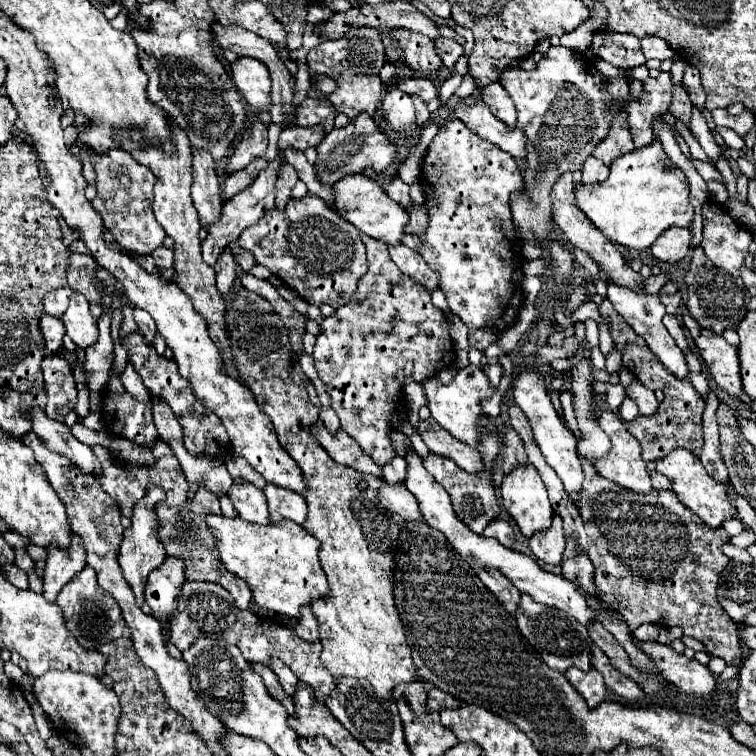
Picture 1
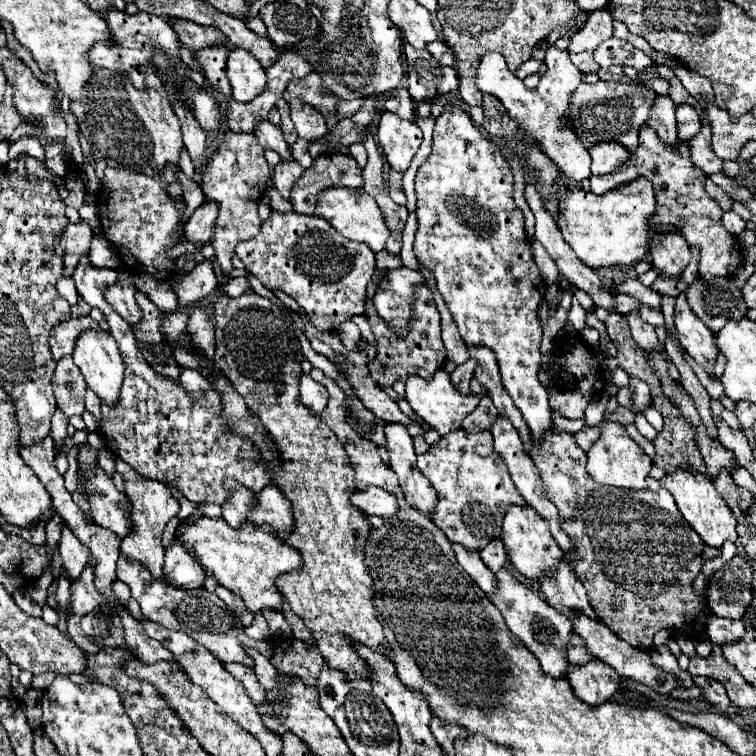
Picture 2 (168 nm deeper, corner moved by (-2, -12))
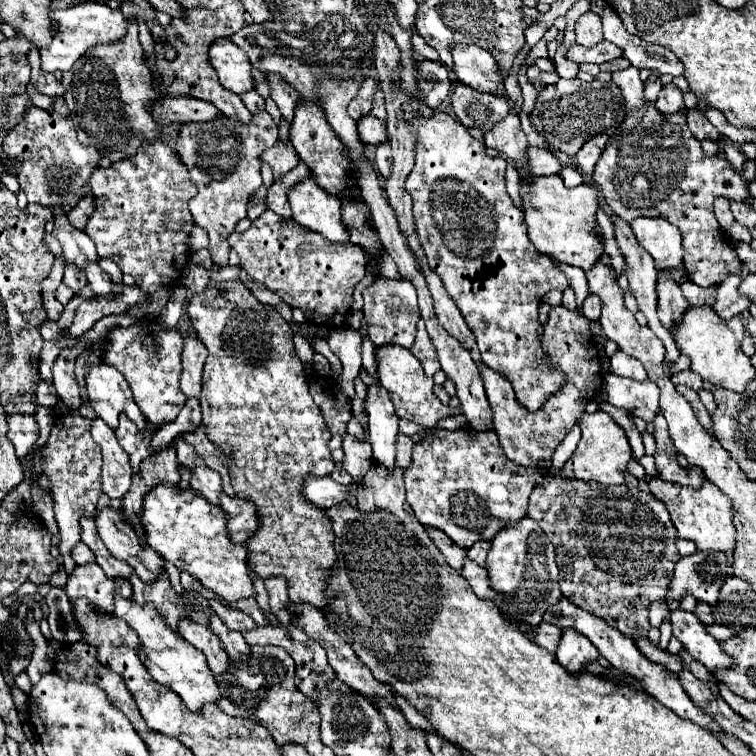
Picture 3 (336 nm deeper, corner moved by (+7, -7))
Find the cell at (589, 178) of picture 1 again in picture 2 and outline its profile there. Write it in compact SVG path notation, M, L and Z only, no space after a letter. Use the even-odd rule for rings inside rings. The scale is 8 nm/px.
M644 126L640 130L640 144L634 154L630 154L630 160L626 166L618 168L612 174L604 176L592 176L592 192L604 194L610 188L616 188L620 184L628 184L638 178L648 178L654 186L654 196L656 196L656 212L650 220L654 226L674 226L682 232L682 236L688 240L688 244L700 248L700 258L698 258L698 272L702 278L710 280L714 276L730 276L736 272L740 264L740 246L732 242L732 236L724 226L720 226L722 220L722 210L718 202L706 194L704 190L704 172L692 164L690 158L690 144L684 144L678 140L674 146L662 142L658 134L650 128Z

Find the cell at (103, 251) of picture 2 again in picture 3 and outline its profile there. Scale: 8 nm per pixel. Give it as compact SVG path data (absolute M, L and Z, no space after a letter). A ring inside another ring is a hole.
M99 259L99 267L103 269L103 271L107 271L115 281L119 281L117 285L117 291L115 291L115 295L119 295L119 291L123 291L123 273L119 271L119 267L111 261L111 259Z

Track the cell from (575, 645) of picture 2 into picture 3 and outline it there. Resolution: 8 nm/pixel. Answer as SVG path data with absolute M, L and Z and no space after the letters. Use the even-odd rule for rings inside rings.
M541 623L539 625L539 633L537 633L537 639L535 643L547 651L555 651L557 645L559 645L559 639L561 639L562 630L556 625L549 623Z

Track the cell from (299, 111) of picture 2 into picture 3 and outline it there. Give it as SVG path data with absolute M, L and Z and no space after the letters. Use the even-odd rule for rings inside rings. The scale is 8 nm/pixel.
M269 73L267 79L269 79L269 87L271 87L271 99L277 103L283 119L287 123L291 123L295 109L299 105L299 93L275 73Z

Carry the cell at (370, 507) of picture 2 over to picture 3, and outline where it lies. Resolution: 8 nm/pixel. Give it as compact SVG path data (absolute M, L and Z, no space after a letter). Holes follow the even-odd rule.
M331 477L309 479L303 485L303 495L307 497L307 501L311 501L323 509L329 509L343 501L349 501L349 487L333 481Z

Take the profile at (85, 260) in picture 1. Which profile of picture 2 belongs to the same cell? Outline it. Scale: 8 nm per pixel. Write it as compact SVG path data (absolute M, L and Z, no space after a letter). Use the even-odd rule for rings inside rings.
M62 276L62 278L56 282L56 290L58 290L58 294L60 294L62 298L68 300L70 306L76 304L78 292L76 292L76 286L74 286L74 280L72 280L72 278L64 278L64 276Z

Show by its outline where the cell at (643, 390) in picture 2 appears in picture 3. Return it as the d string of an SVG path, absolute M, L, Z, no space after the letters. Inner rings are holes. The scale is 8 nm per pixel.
M617 351L611 357L611 371L619 377L627 377L633 381L647 381L647 373L643 365L637 359L631 359L629 355L625 355L623 351Z

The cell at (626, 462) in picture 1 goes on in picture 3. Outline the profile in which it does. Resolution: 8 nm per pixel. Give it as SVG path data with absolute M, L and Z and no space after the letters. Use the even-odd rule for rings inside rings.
M597 409L595 413L583 413L579 425L581 425L581 441L571 457L575 467L575 477L583 481L597 481L603 485L625 483L627 463L633 459L631 445L625 437L625 431L601 409Z

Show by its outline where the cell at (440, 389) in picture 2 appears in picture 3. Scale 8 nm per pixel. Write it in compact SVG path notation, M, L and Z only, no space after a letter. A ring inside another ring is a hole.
M387 345L387 347L377 347L375 349L377 357L377 373L379 373L379 383L389 391L391 401L395 403L395 411L399 417L409 419L413 423L419 423L423 427L433 427L441 419L455 415L455 409L449 405L443 405L439 397L433 393L433 379L423 373L423 367L419 359L405 347L399 345Z

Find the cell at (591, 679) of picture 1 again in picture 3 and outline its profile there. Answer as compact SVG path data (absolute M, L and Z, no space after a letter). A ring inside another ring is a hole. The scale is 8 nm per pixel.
M565 629L561 643L555 651L557 661L571 673L571 675L579 675L581 671L585 671L585 663L593 663L599 659L599 651L597 647L585 639L585 635L573 631L573 629Z

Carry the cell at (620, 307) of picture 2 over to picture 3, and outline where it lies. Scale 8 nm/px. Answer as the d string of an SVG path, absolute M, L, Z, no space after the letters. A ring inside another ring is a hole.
M589 295L583 303L583 315L587 319L599 319L601 315L601 299L597 295Z

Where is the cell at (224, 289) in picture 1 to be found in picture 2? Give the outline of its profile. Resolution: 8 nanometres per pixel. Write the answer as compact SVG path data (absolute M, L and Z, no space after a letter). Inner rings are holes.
M224 132L224 136L216 144L216 150L208 156L208 168L204 168L202 172L200 186L206 200L216 202L220 206L210 244L216 250L216 258L222 266L224 276L228 276L232 270L230 258L234 254L234 246L242 240L250 240L260 230L258 200L264 196L268 178L270 166L264 158L264 148L260 148L254 134Z

